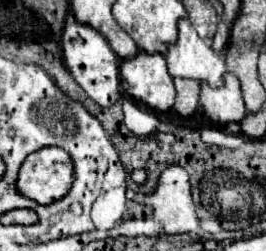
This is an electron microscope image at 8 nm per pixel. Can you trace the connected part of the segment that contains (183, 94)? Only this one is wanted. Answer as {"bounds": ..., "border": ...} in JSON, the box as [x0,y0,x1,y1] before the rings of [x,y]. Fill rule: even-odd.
{"bounds":[173,78,201,116],"border":[[[175,78],[175,88],[177,88],[177,98],[173,110],[179,112],[181,116],[191,116],[199,106],[199,92],[201,92],[199,82],[189,78]]]}

